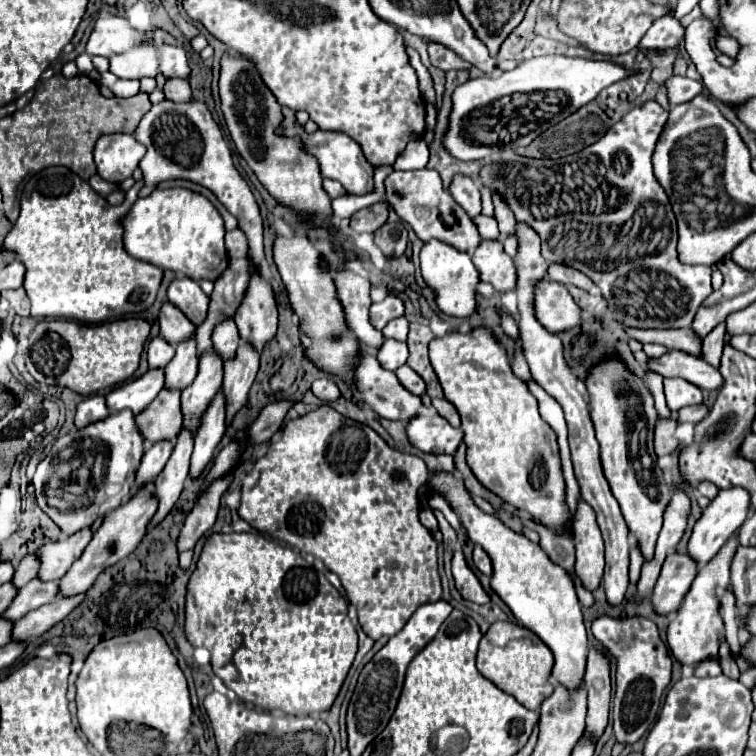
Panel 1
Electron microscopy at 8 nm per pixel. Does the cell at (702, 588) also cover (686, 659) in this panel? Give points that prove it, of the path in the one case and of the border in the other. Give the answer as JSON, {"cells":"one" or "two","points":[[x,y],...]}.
{"cells":"one","points":[[689,643]]}

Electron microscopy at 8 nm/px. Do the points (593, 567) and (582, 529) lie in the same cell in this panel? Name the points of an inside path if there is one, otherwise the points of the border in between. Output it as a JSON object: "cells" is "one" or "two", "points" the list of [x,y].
{"cells":"one","points":[[584,539]]}

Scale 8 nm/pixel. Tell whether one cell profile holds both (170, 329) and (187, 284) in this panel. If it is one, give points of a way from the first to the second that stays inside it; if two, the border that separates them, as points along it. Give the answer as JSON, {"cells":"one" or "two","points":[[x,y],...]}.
{"cells":"two","points":[[166,300],[169,300],[169,303],[178,307],[187,316],[187,319],[196,326]]}

